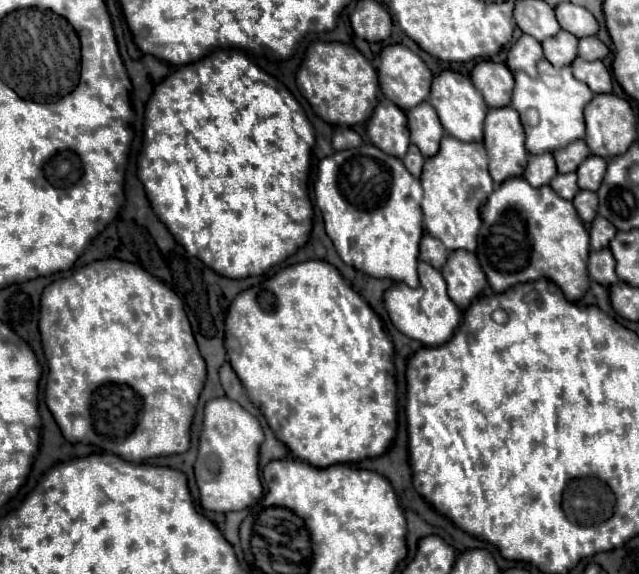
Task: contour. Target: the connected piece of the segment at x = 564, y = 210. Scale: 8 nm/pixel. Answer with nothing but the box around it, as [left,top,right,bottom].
[476,177,588,301]

